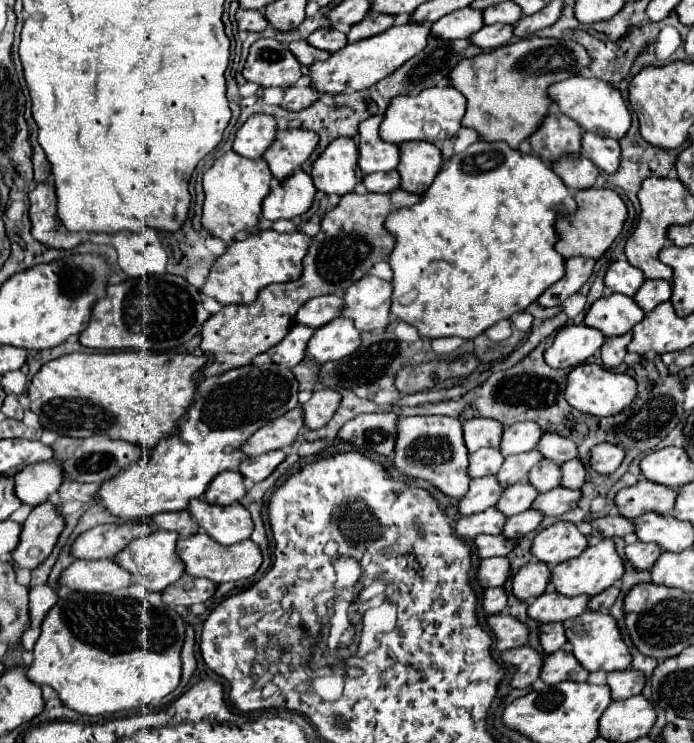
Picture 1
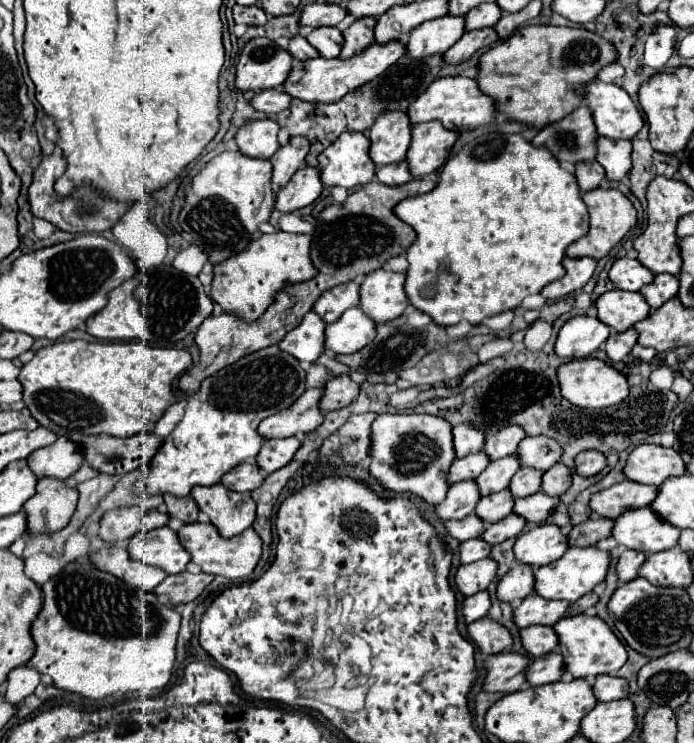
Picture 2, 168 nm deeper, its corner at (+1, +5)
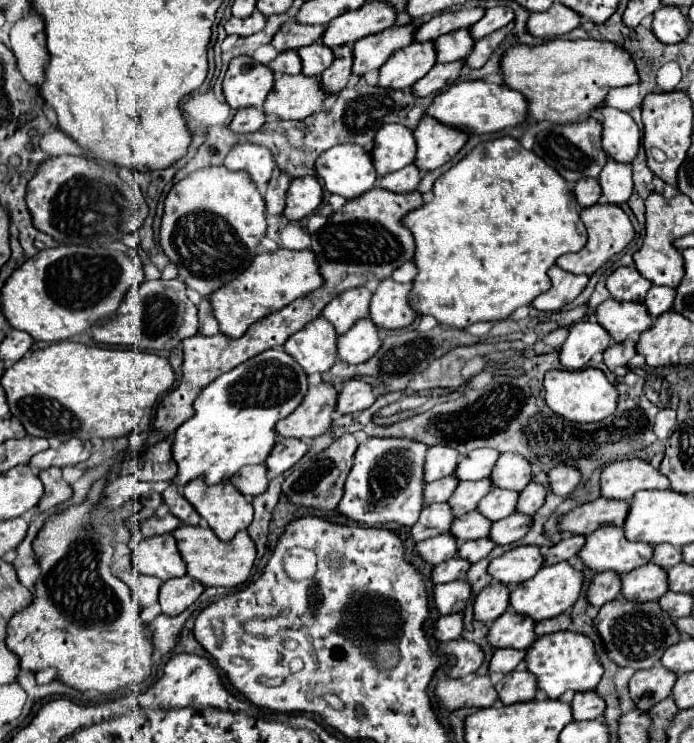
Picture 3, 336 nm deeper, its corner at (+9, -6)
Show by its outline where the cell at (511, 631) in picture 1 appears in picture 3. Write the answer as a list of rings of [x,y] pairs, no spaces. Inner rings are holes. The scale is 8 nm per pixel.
[[[462,637],[456,641],[450,641],[450,643],[442,643],[440,651],[456,657],[456,663],[450,667],[448,677],[466,677],[470,673],[476,673],[478,667],[484,663],[482,647],[476,645],[474,641],[466,641]]]

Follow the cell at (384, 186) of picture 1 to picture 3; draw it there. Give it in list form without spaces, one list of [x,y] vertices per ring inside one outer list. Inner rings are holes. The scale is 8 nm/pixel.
[[[408,165],[396,173],[388,173],[380,179],[380,185],[382,189],[386,191],[392,191],[392,193],[410,193],[418,187],[422,175],[420,171],[414,167],[414,165]]]

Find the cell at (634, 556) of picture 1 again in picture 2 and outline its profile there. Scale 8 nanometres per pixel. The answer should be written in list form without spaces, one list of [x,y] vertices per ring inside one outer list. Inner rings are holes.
[[[624,550],[616,562],[616,574],[618,574],[618,582],[630,582],[638,576],[638,568],[644,562],[644,554],[642,552],[632,552],[632,550]]]

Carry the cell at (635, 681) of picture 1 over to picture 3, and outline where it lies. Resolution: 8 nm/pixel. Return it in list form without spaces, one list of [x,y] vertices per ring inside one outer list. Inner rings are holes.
[[[582,691],[582,693],[574,695],[572,713],[574,713],[576,721],[598,719],[598,717],[602,717],[604,709],[606,709],[606,703],[596,691]]]

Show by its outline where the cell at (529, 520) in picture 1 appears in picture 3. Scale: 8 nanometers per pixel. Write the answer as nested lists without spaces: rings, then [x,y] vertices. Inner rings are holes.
[[[482,537],[482,539],[474,539],[474,541],[464,541],[460,543],[460,551],[458,555],[470,563],[476,563],[484,557],[490,555],[490,551],[496,547],[496,543],[490,537]]]

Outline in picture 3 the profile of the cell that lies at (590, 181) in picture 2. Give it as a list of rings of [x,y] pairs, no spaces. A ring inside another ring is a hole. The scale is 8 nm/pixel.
[[[580,179],[580,181],[574,185],[574,195],[576,195],[578,205],[590,207],[590,205],[598,203],[600,183],[598,183],[596,179]]]

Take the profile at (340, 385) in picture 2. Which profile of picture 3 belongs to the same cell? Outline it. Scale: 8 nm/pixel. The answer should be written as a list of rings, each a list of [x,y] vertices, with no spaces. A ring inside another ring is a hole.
[[[350,379],[342,385],[338,393],[338,403],[336,403],[336,413],[354,413],[368,409],[374,403],[376,395],[372,393],[372,387],[364,381]]]

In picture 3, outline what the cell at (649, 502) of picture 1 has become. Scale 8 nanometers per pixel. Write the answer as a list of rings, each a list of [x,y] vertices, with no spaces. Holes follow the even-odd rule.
[[[598,497],[596,501],[584,503],[584,505],[572,509],[570,513],[566,513],[560,519],[558,527],[562,531],[590,535],[602,525],[624,525],[628,511],[630,511],[630,507],[626,501]]]

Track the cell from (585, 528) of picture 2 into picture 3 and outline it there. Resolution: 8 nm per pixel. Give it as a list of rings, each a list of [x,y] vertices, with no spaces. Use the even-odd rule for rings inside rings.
[[[568,535],[564,537],[560,543],[556,543],[554,547],[548,549],[546,557],[544,557],[544,565],[554,565],[558,561],[568,561],[572,557],[578,555],[578,551],[584,547],[586,537],[582,535]]]

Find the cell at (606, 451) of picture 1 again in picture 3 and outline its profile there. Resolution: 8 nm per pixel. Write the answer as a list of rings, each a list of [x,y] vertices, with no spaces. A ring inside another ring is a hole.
[[[558,465],[558,467],[550,469],[548,477],[550,477],[550,489],[552,489],[552,493],[562,495],[562,497],[570,495],[578,487],[578,483],[582,479],[580,471],[570,467],[570,465]]]

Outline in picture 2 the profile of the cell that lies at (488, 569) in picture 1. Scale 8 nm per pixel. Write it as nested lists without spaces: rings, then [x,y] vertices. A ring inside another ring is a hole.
[[[484,558],[472,564],[460,566],[454,576],[454,582],[464,596],[472,596],[488,588],[492,578],[496,576],[496,570],[498,570],[498,564],[492,558]]]

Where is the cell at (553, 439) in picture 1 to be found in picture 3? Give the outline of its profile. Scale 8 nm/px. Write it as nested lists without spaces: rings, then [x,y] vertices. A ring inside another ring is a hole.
[[[502,453],[490,477],[494,487],[522,491],[532,481],[532,465],[518,453]]]

